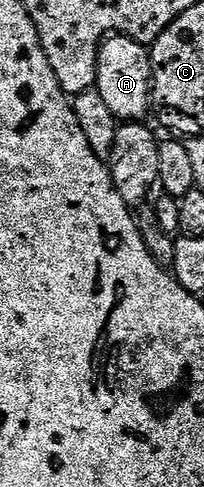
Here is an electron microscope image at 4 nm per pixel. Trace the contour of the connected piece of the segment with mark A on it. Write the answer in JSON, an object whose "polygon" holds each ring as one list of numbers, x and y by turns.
{"polygon":[[105,37,98,51,96,90,102,99,106,99,106,107,110,107,117,122,143,122,144,116,149,116,152,104,152,58,149,46,139,45,129,37]]}

